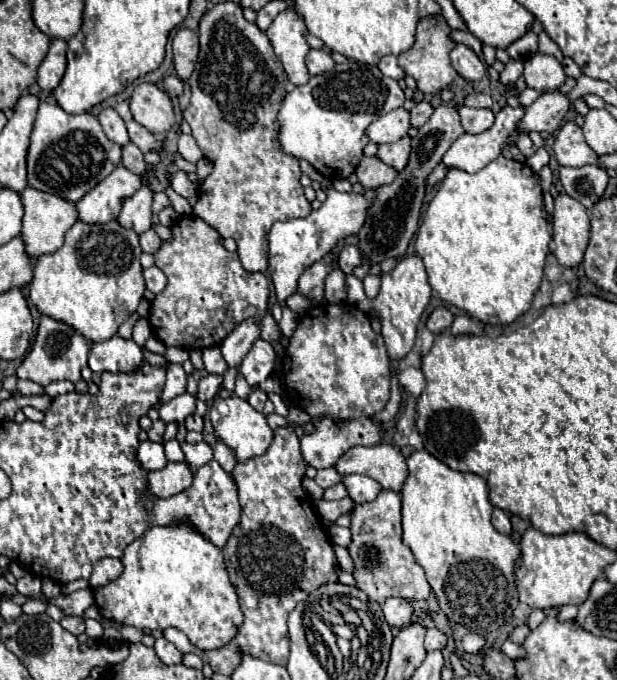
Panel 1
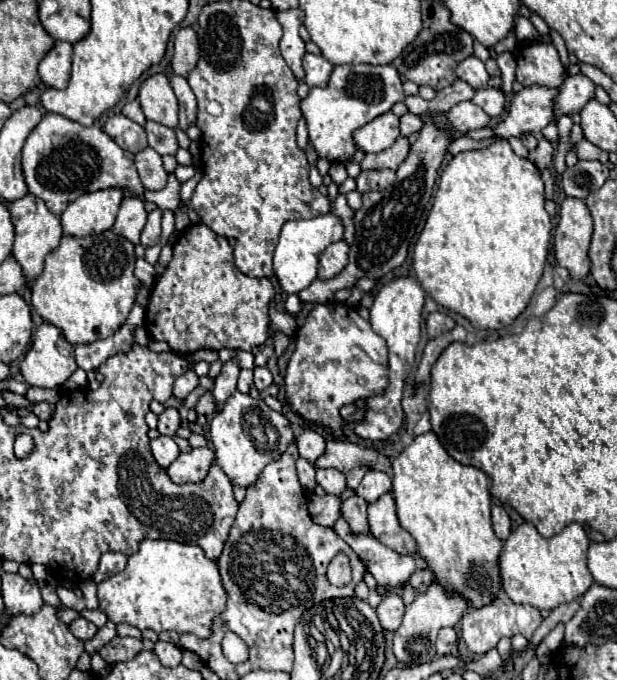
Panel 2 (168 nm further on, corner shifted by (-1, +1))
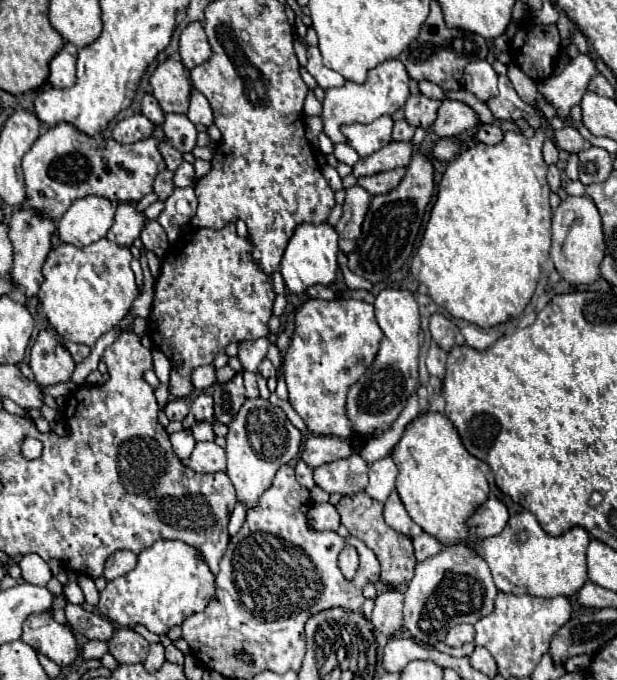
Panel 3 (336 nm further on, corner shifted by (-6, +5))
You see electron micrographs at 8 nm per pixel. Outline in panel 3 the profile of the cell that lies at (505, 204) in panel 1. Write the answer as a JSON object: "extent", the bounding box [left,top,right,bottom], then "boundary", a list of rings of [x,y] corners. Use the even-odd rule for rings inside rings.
{"extent":[410,129,550,329],"boundary":[[[544,129],[534,137],[524,137],[508,131],[498,145],[478,143],[464,149],[448,163],[438,185],[438,197],[430,211],[430,219],[422,243],[412,259],[410,273],[426,285],[430,299],[440,305],[450,317],[466,319],[484,329],[506,323],[518,317],[530,303],[542,265],[550,253],[550,187],[546,183],[548,165],[542,159]]]}

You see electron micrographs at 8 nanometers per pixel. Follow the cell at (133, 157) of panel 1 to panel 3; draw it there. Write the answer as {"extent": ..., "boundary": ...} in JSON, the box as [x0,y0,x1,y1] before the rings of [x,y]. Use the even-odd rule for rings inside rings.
{"extent":[154,169,174,201],"boundary":[[[168,169],[162,171],[162,173],[156,177],[156,181],[154,181],[154,193],[158,195],[160,201],[166,201],[168,195],[172,195],[172,191],[174,191],[172,177],[174,177],[174,173],[168,171]]]}

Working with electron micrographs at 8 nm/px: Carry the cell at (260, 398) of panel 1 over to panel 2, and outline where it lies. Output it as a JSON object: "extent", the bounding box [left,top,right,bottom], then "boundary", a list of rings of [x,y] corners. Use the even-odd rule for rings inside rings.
{"extent":[253,367,273,393],"boundary":[[[255,367],[253,371],[255,371],[255,389],[263,393],[273,383],[273,375],[267,367]]]}

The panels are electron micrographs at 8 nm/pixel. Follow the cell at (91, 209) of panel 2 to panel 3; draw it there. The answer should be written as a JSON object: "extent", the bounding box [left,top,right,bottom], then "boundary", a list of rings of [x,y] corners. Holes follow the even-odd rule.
{"extent":[58,197,114,245],"boundary":[[[84,197],[72,203],[72,207],[58,221],[58,235],[62,243],[92,245],[106,237],[114,219],[114,205],[104,197]]]}

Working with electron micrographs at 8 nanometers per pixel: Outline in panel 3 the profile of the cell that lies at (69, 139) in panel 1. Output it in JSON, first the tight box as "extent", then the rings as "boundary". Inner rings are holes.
{"extent":[22,123,166,219],"boundary":[[[70,123],[46,129],[22,159],[26,201],[36,213],[48,219],[60,219],[76,199],[88,195],[106,197],[112,203],[136,203],[152,193],[154,177],[166,169],[158,151],[160,141],[166,141],[160,125],[154,125],[150,137],[130,145],[104,137],[88,137]]]}

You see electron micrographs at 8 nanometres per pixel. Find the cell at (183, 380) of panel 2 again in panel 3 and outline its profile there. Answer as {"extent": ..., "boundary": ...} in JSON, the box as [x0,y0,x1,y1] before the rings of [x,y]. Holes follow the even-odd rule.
{"extent":[192,365,216,389],"boundary":[[[204,365],[204,367],[198,367],[194,373],[192,373],[192,383],[196,389],[208,389],[216,383],[216,367],[214,365]]]}

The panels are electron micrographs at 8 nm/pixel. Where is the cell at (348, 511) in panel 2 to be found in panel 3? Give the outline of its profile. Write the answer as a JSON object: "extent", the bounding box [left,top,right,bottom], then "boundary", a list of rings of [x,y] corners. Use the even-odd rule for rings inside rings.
{"extent":[336,491,416,591],"boundary":[[[364,491],[362,493],[356,493],[356,495],[348,495],[348,497],[342,497],[336,505],[336,511],[340,515],[340,521],[342,525],[348,527],[350,535],[358,537],[360,541],[364,541],[372,551],[374,555],[378,557],[380,561],[380,581],[396,591],[406,591],[410,579],[412,579],[412,571],[414,571],[414,565],[416,565],[416,557],[414,557],[414,547],[412,547],[412,539],[394,531],[392,527],[386,525],[384,521],[384,505],[380,501],[374,501],[372,497],[368,497]]]}

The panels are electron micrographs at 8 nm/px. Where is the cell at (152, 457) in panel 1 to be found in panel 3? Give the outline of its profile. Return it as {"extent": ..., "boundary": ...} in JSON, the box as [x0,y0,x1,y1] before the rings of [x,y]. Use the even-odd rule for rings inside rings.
{"extent":[170,429,196,463],"boundary":[[[184,429],[184,431],[178,431],[178,433],[172,433],[170,435],[170,441],[172,441],[172,447],[176,451],[176,455],[186,463],[194,451],[194,445],[196,445],[196,439],[192,435],[190,429]]]}

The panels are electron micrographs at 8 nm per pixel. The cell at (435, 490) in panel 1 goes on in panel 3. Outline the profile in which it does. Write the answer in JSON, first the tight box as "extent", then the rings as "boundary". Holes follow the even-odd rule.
{"extent":[392,413,490,543],"boundary":[[[422,413],[408,427],[392,449],[392,459],[398,467],[396,491],[408,511],[408,515],[430,535],[436,535],[440,543],[464,543],[460,539],[460,523],[472,515],[476,503],[488,499],[488,473],[490,467],[472,457],[452,425],[442,413]]]}

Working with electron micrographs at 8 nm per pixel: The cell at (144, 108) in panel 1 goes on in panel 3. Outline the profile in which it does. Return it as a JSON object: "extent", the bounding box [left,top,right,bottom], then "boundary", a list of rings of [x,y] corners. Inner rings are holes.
{"extent":[150,59,192,113],"boundary":[[[166,59],[158,65],[154,75],[150,77],[152,93],[158,99],[164,113],[186,113],[190,105],[192,81],[188,77],[188,69],[180,59]]]}

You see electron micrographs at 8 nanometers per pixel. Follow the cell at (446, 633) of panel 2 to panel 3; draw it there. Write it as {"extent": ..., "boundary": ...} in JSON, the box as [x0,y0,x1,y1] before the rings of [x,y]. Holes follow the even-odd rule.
{"extent":[444,623,474,647],"boundary":[[[462,623],[448,631],[444,643],[450,647],[462,647],[464,643],[470,643],[470,641],[474,641],[474,627],[468,623]]]}

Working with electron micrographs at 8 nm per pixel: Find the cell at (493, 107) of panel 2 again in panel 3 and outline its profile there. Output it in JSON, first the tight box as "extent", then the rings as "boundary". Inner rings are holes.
{"extent":[488,75,538,121],"boundary":[[[506,75],[498,77],[498,89],[500,89],[500,95],[496,99],[492,99],[492,103],[488,103],[488,109],[494,113],[494,117],[498,121],[532,119],[534,115],[538,117],[536,109],[518,97],[518,93],[514,91],[514,87]]]}

